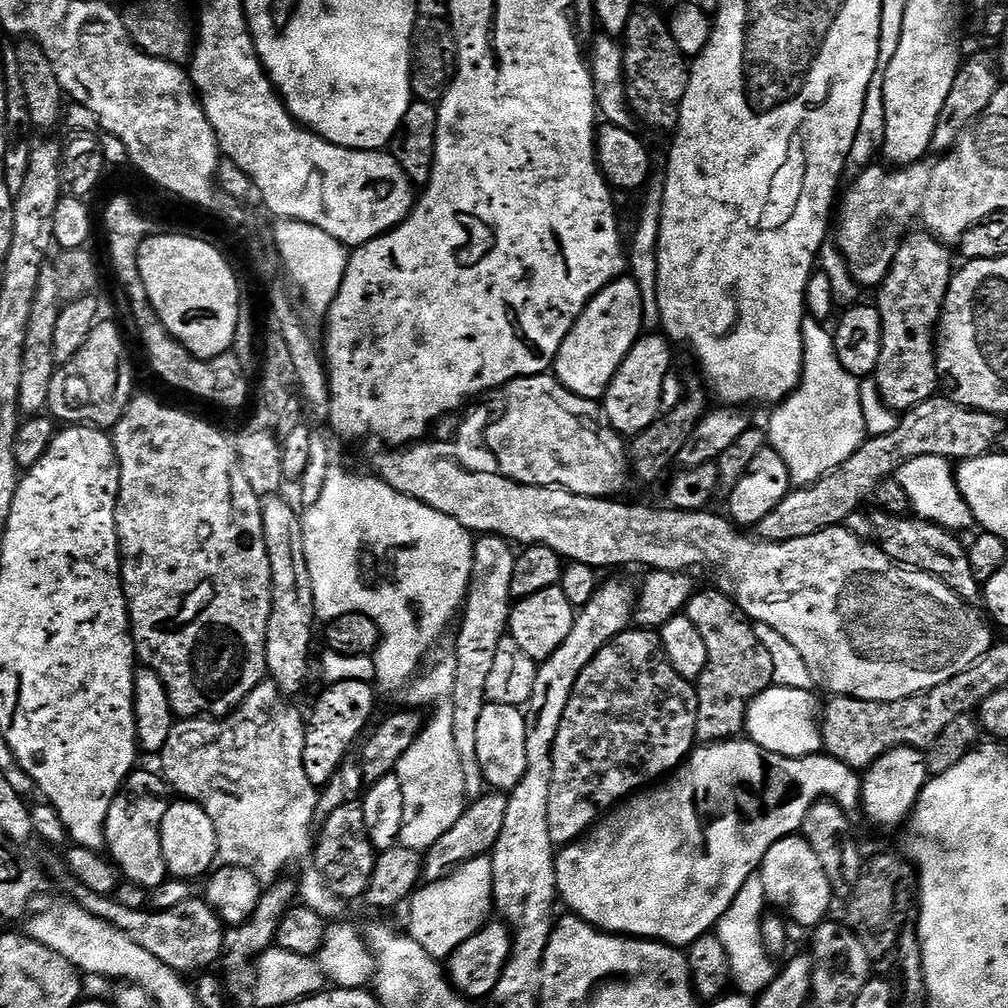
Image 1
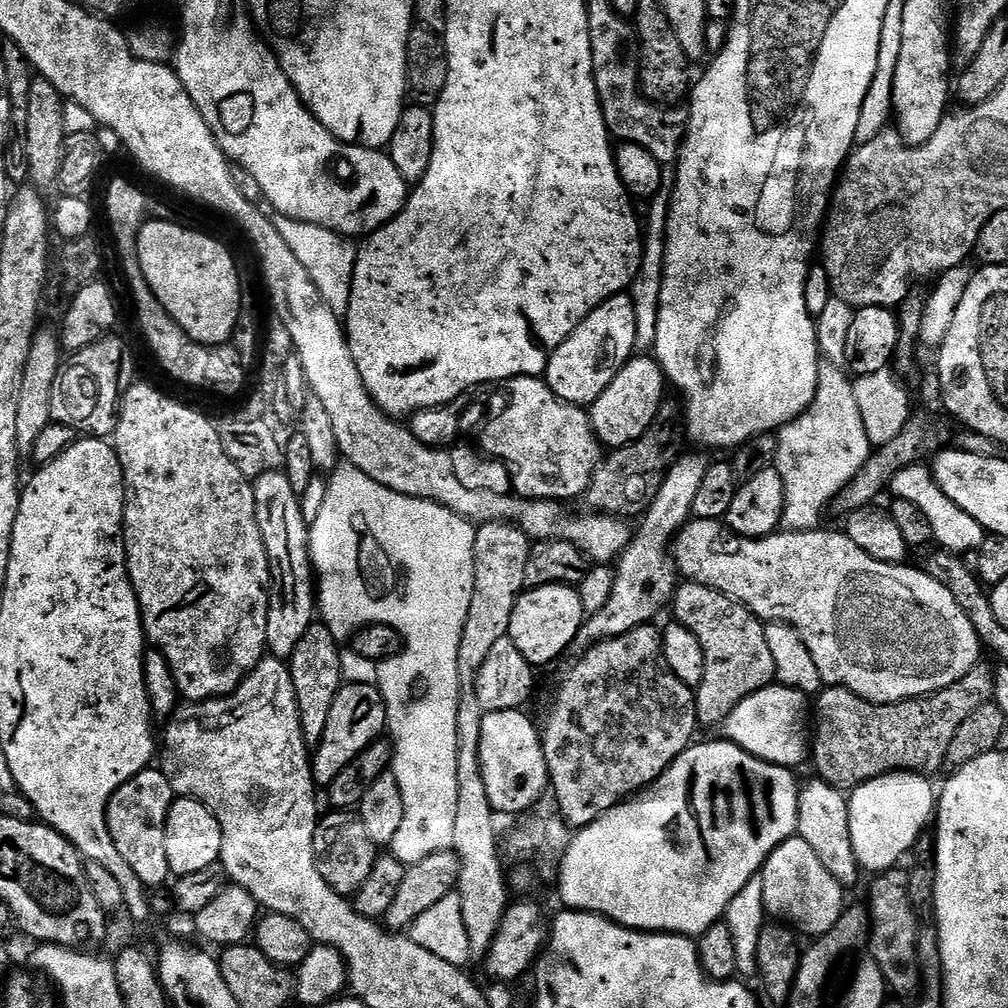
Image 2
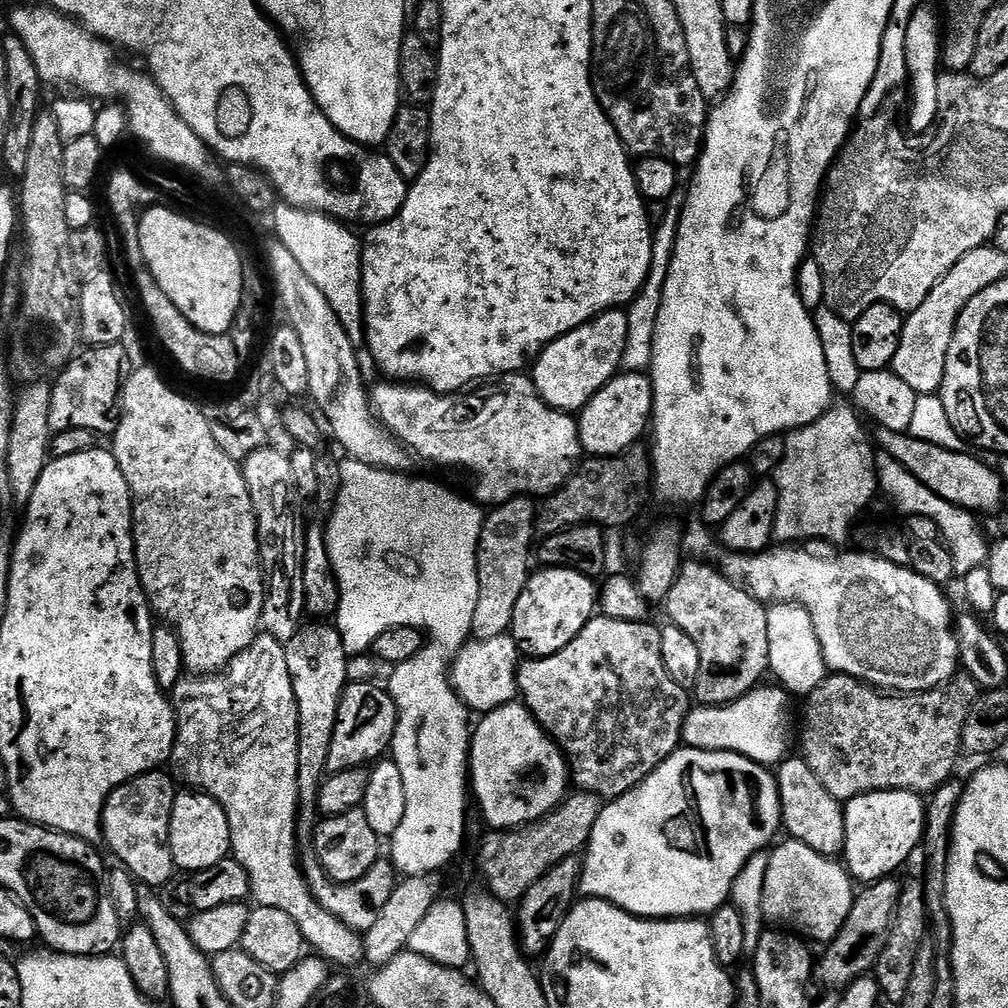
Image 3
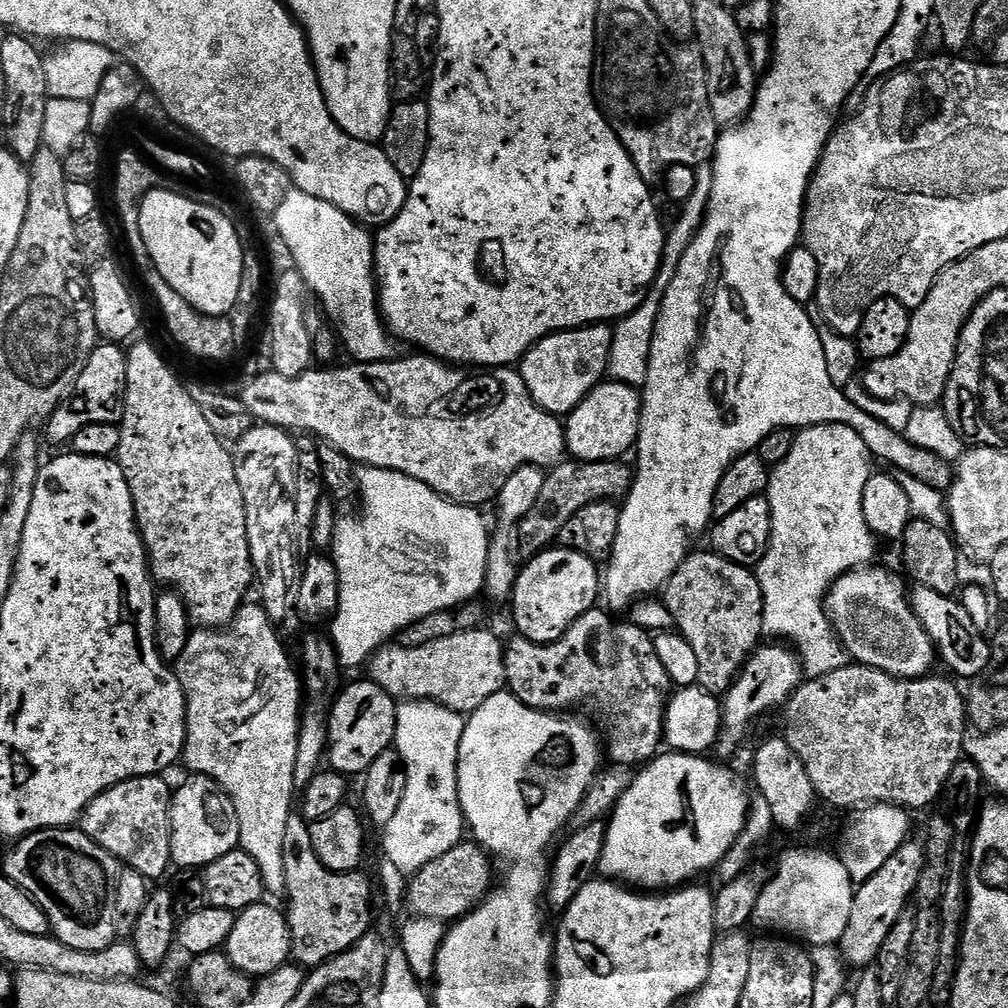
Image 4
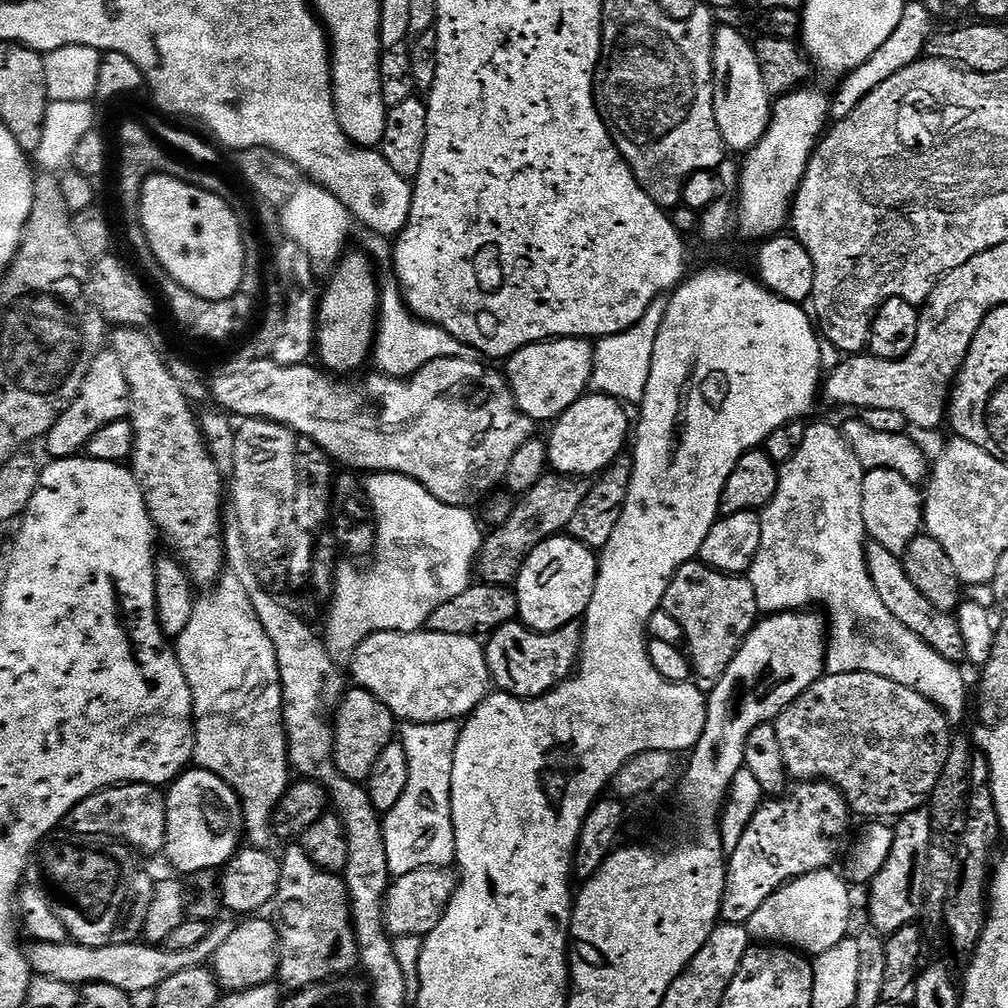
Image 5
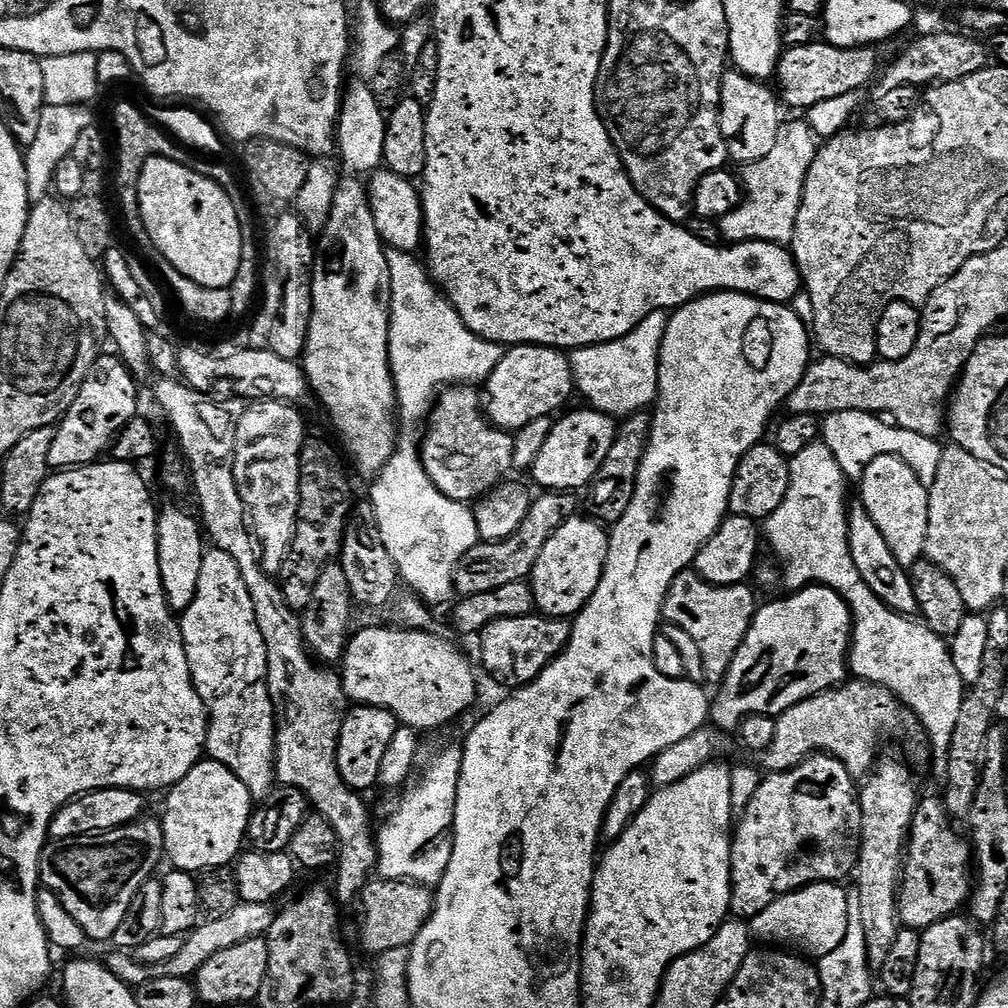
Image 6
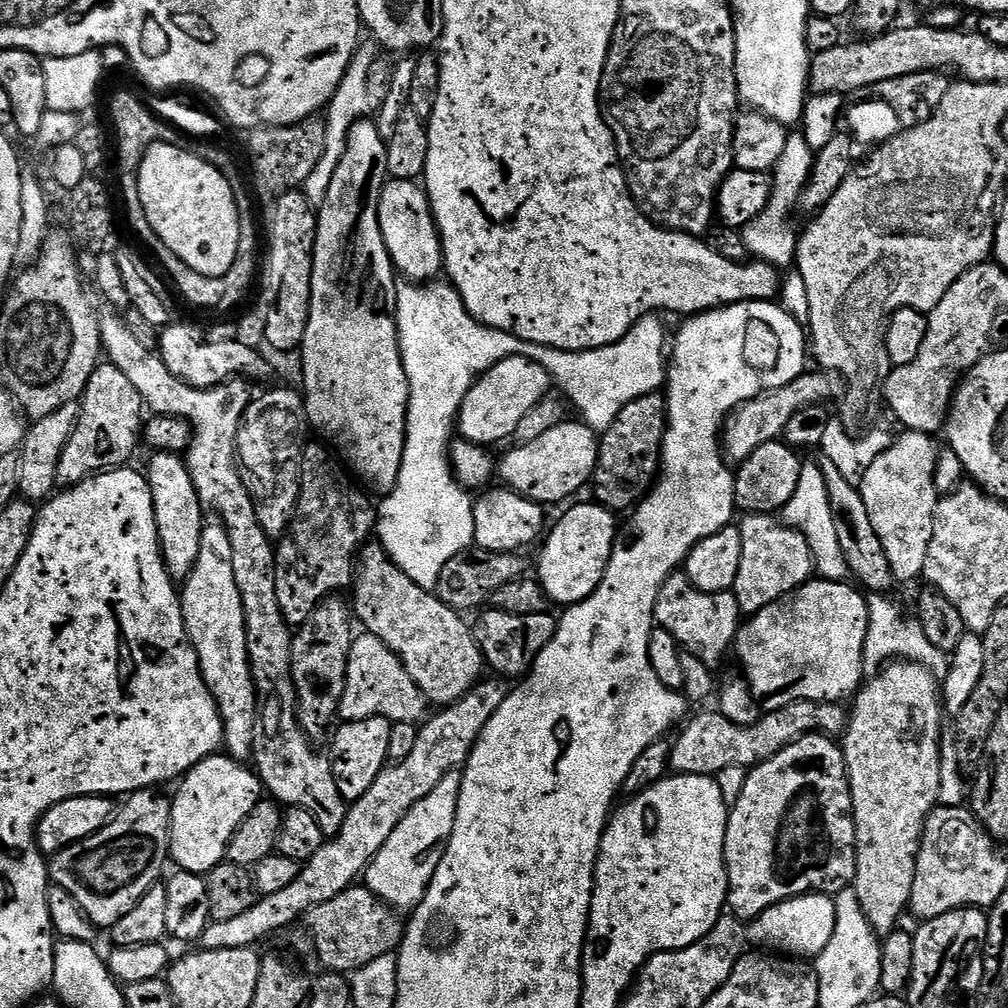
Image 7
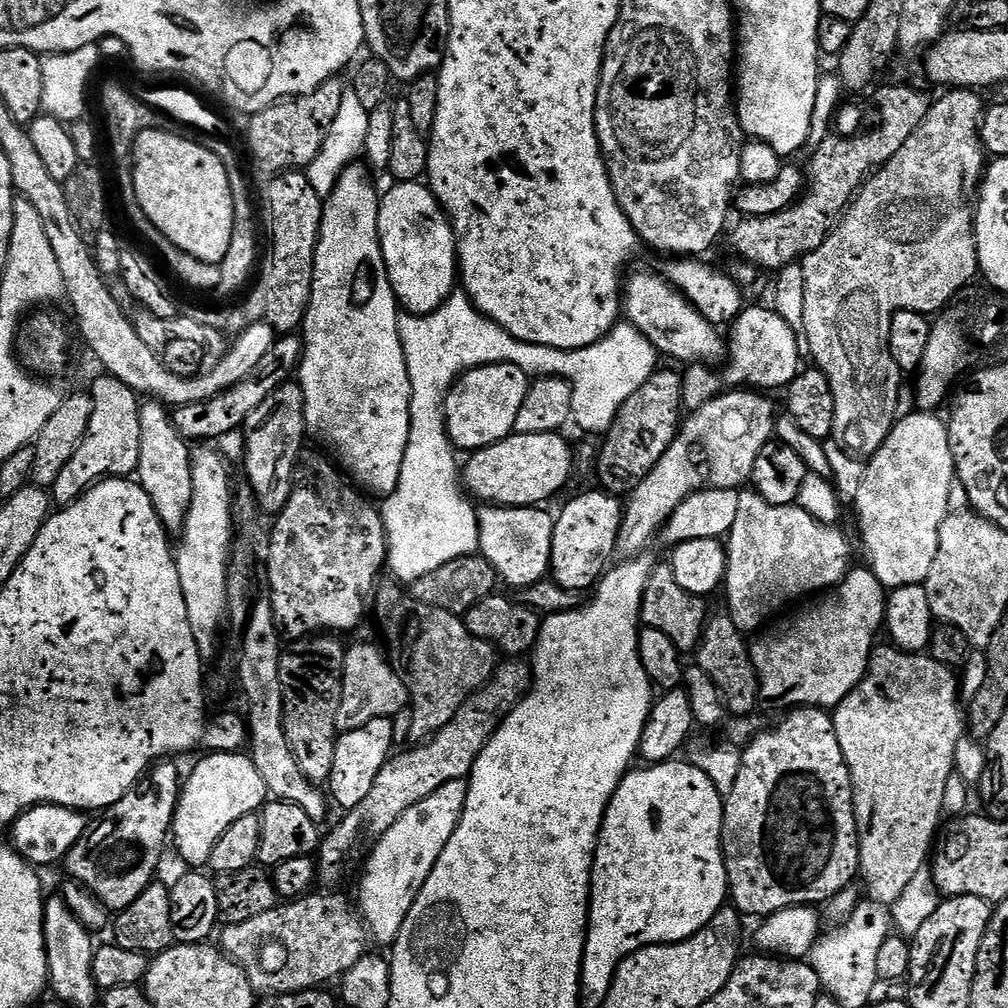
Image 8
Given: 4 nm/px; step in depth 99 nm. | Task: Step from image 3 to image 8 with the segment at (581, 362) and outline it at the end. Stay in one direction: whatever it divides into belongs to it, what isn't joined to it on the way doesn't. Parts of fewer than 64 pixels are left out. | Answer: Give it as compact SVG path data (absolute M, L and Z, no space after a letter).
M485 364L483 368L473 368L472 371L465 372L452 385L448 397L444 399L444 421L448 427L448 437L452 439L453 445L460 450L463 448L479 450L513 435L518 410L522 410L522 402L526 402L529 383L529 376L513 364Z

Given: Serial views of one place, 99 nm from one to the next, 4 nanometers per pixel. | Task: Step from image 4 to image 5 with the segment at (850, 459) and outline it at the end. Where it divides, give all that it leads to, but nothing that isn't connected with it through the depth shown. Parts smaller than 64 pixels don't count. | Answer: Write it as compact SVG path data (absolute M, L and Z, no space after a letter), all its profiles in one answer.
M811 424L804 429L802 446L786 463L779 465L778 490L772 501L759 513L762 522L762 542L758 554L746 575L754 586L761 613L799 612L821 604L826 613L826 655L824 666L827 675L866 672L882 674L910 690L918 690L934 706L938 706L953 725L964 720L964 707L969 707L970 692L964 685L959 663L942 658L914 630L906 630L878 598L874 582L868 573L864 550L866 533L862 518L862 482L865 468L855 456L843 431L832 424Z

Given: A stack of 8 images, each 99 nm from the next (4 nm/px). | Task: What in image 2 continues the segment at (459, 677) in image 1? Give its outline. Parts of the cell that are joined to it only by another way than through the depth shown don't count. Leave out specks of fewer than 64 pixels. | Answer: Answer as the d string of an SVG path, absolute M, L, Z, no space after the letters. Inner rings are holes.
M499 520L476 528L474 594L470 598L470 614L466 614L466 626L462 630L462 642L458 646L461 685L468 686L475 681L494 642L508 635L510 614L514 614L514 606L521 592L525 591L526 558L532 546L533 541L517 524L505 524L503 520ZM461 691L458 706L458 814L454 821L452 848L460 859L458 895L462 902L462 922L466 922L466 938L470 940L470 950L476 958L488 955L498 934L502 914L510 903L510 884L496 857L497 817L486 794L486 782L482 782L480 738L484 714L475 691Z

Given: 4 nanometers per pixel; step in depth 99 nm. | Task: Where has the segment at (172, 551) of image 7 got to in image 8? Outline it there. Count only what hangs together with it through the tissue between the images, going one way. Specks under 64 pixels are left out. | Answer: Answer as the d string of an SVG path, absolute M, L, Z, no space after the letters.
M159 402L140 405L140 453L135 475L152 499L154 510L167 532L183 532L192 497L192 453L189 441L174 430L169 409Z

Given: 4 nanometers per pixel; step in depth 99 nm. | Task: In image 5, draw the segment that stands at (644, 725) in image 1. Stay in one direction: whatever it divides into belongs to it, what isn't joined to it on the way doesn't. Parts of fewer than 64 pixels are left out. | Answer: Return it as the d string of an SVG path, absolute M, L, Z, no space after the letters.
M519 622L498 626L498 630L491 632L484 644L493 685L499 691L509 692L523 700L533 700L553 692L578 667L581 635L579 623L567 624L553 632L535 632Z

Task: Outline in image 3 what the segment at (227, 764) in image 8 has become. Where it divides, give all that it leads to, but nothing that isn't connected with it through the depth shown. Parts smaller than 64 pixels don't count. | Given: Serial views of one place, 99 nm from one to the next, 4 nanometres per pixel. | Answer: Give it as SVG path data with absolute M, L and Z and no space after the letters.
M199 790L177 791L174 810L170 814L168 845L172 851L172 862L177 869L185 868L188 874L195 874L229 859L232 851L230 822L226 810L210 794Z

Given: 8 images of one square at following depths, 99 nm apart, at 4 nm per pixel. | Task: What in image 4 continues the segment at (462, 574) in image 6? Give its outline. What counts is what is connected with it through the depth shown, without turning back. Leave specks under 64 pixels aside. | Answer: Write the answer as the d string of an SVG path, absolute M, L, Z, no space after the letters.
M586 460L583 462L561 462L545 475L542 494L538 494L530 514L520 523L519 555L524 558L536 556L559 537L562 526L574 518L582 506L590 506L599 500L623 501L632 489L634 472L620 460Z

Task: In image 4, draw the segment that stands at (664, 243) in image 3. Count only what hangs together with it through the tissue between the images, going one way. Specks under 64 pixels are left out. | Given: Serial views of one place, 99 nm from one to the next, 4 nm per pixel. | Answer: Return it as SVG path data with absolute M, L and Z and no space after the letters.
M710 163L698 164L695 167L694 191L681 205L682 210L678 222L669 229L665 237L663 262L655 282L649 289L647 298L623 320L615 325L612 333L612 353L608 359L608 372L611 379L617 384L629 384L631 388L639 389L646 382L646 374L650 370L650 344L653 342L654 326L657 325L658 314L661 310L662 298L677 273L680 253L689 248L690 242L695 238L698 230L704 224L708 213L710 194L713 193L715 167Z

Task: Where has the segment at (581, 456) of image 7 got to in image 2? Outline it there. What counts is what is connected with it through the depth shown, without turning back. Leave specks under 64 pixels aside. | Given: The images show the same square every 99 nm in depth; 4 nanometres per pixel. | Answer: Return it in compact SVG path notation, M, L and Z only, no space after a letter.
M636 354L618 370L614 382L590 406L592 432L601 445L609 449L621 448L646 434L657 423L660 403L664 400L666 381L660 363L648 354Z

